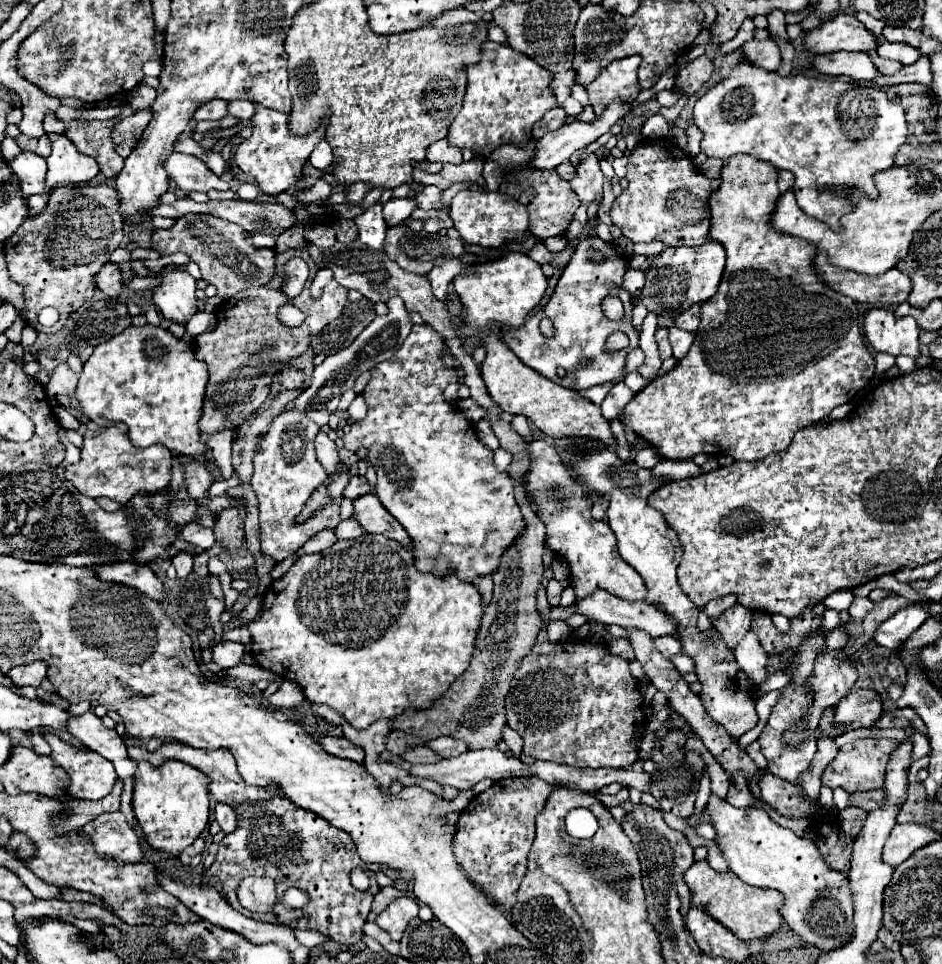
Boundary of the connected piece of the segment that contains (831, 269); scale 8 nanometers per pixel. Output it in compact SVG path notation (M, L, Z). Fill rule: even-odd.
M823 252L815 256L813 268L815 268L815 274L821 278L821 282L831 286L831 290L835 290L835 292L839 292L843 296L849 296L855 302L865 302L865 304L871 304L871 306L887 306L887 308L899 306L901 302L907 300L907 294L911 290L911 280L907 278L907 274L899 272L897 268L891 268L881 276L867 276L867 274L859 274L859 272L841 270L837 266L831 266Z

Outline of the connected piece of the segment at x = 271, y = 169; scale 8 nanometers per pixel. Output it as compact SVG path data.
M257 102L253 104L255 104L255 118L251 118L253 132L249 138L239 142L239 146L235 146L235 164L245 174L255 178L259 188L265 194L279 194L291 188L301 176L301 166L307 162L315 144L325 136L325 124L329 120L329 112L321 118L321 124L317 130L313 130L307 136L297 136L297 134L291 134L289 130L289 114L257 106Z

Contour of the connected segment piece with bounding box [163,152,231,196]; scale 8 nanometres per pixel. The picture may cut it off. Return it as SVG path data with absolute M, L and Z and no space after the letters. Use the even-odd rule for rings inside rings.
M173 152L165 162L165 170L169 178L177 184L177 188L189 196L191 192L209 192L209 190L229 190L231 186L215 176L197 156Z

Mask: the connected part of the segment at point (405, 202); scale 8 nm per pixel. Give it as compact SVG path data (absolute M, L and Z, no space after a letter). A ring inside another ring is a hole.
M391 198L383 204L383 218L389 226L397 226L405 218L409 218L413 210L417 210L415 198Z

